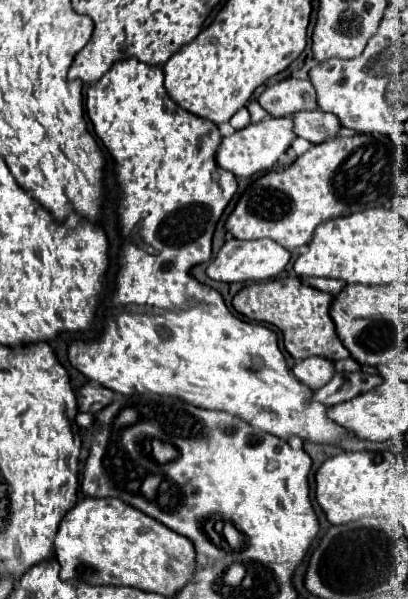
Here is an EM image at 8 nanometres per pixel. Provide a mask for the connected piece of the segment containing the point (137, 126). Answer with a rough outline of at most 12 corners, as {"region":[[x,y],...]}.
{"region":[[116,62],[86,92],[118,262],[70,364],[118,394],[338,442],[276,334],[192,266],[238,190],[216,124]]}

